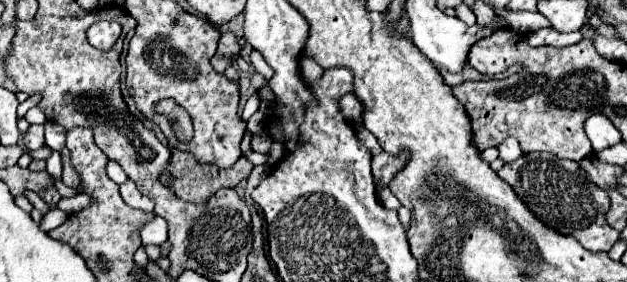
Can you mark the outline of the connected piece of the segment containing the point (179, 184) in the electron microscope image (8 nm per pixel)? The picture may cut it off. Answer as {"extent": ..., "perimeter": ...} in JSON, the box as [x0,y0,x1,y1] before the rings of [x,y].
{"extent":[162,149,254,203],"perimeter":[[[172,149],[172,159],[170,159],[170,169],[168,173],[162,177],[162,181],[182,199],[186,201],[194,201],[194,203],[202,203],[206,201],[210,195],[214,195],[218,189],[222,187],[234,187],[236,183],[240,183],[242,179],[246,179],[250,175],[250,171],[254,169],[254,165],[246,159],[246,157],[240,157],[236,161],[234,167],[230,169],[220,169],[216,165],[202,165],[194,159],[194,155],[186,153],[186,151],[180,151],[180,149]]]}

